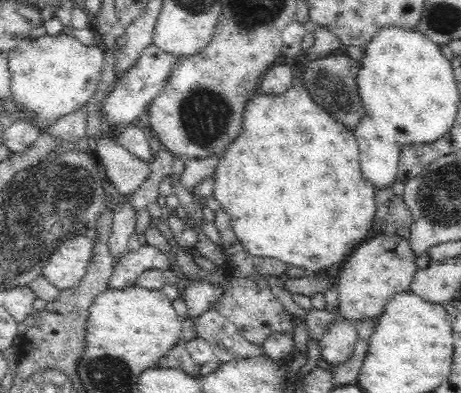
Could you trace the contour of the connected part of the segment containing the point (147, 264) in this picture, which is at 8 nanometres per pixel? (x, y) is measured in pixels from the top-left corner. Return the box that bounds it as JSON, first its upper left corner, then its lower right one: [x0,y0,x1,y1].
[110,245,171,289]

